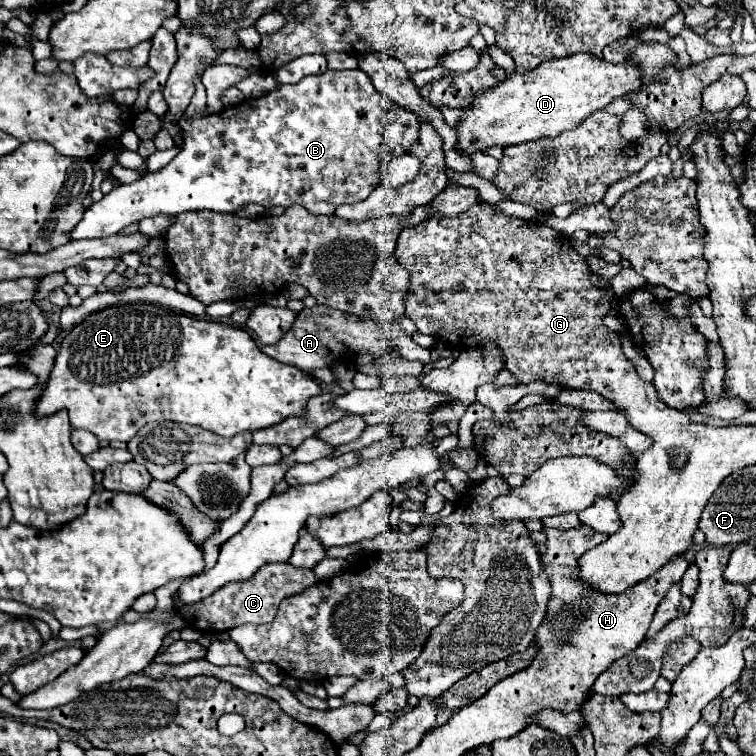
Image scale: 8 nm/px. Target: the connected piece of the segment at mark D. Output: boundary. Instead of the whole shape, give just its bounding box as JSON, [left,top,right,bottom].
[455,54,641,156]

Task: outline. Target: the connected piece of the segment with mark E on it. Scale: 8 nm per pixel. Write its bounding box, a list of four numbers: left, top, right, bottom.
[35,304,321,442]

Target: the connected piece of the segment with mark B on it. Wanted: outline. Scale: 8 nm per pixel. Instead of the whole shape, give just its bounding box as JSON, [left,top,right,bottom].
[71,70,419,240]

